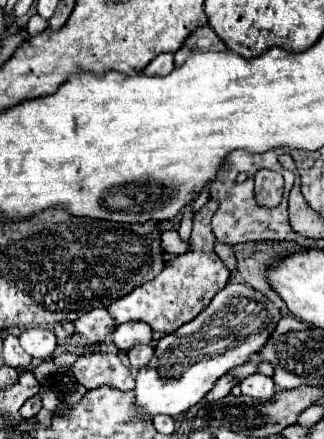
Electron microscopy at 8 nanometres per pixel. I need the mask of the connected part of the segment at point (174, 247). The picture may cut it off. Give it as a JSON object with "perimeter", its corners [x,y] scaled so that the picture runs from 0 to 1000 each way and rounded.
{"perimeter":[[[543,524],[500,528],[500,569],[506,574],[519,574],[519,579],[562,579],[562,574],[574,574],[574,565],[580,565],[580,551],[562,551]]]}

